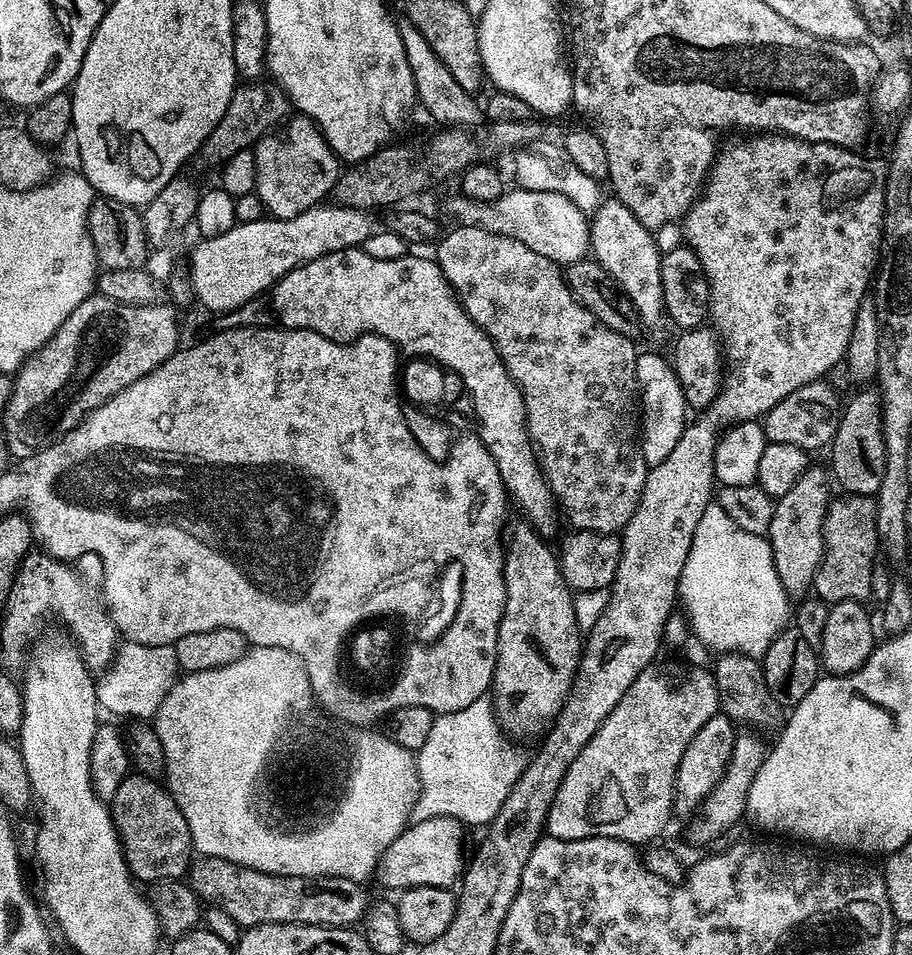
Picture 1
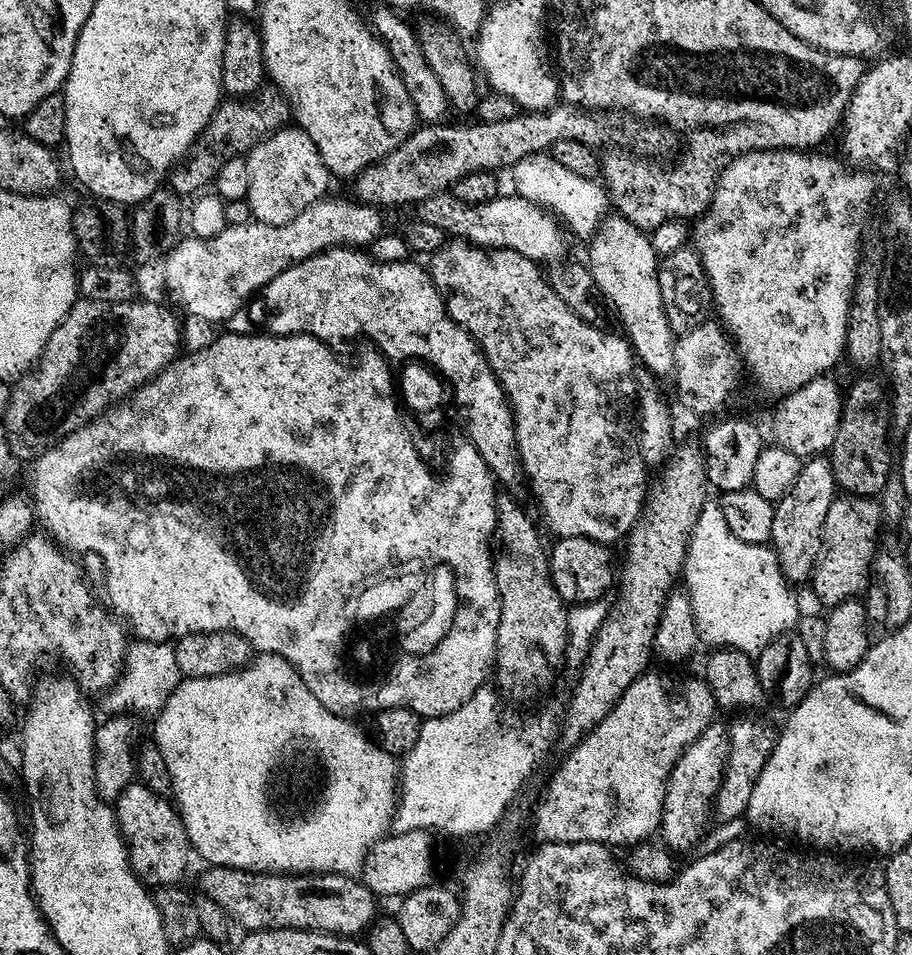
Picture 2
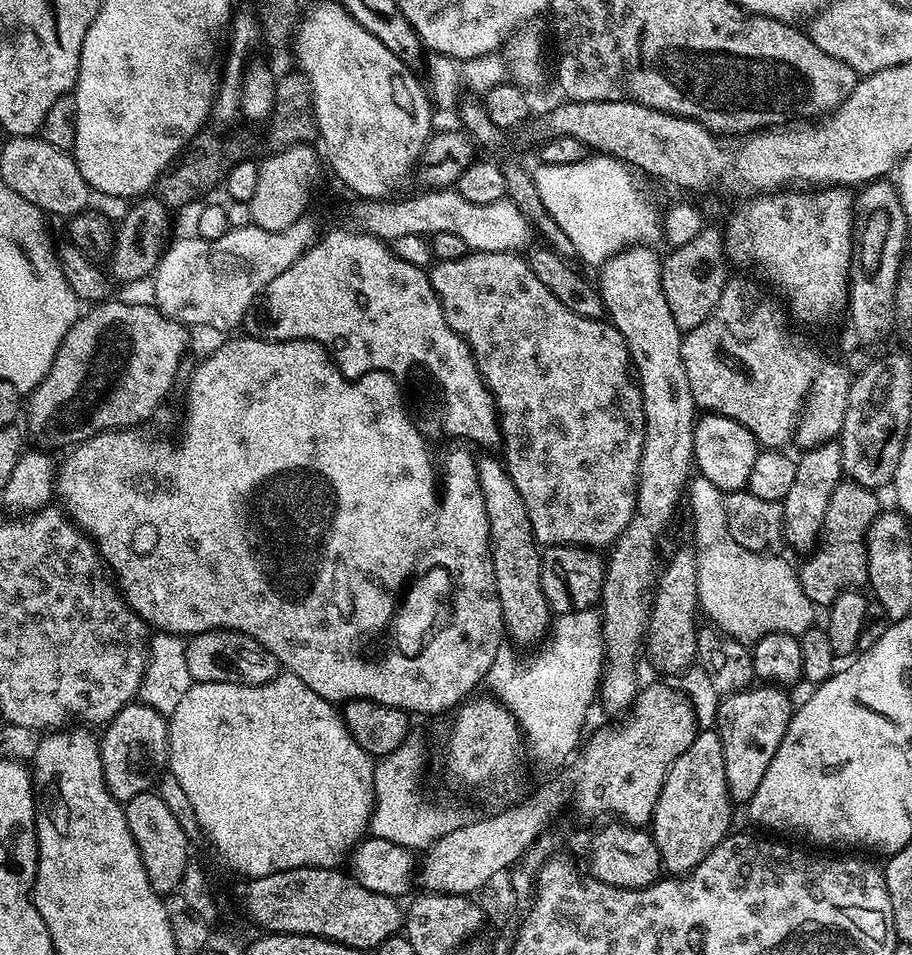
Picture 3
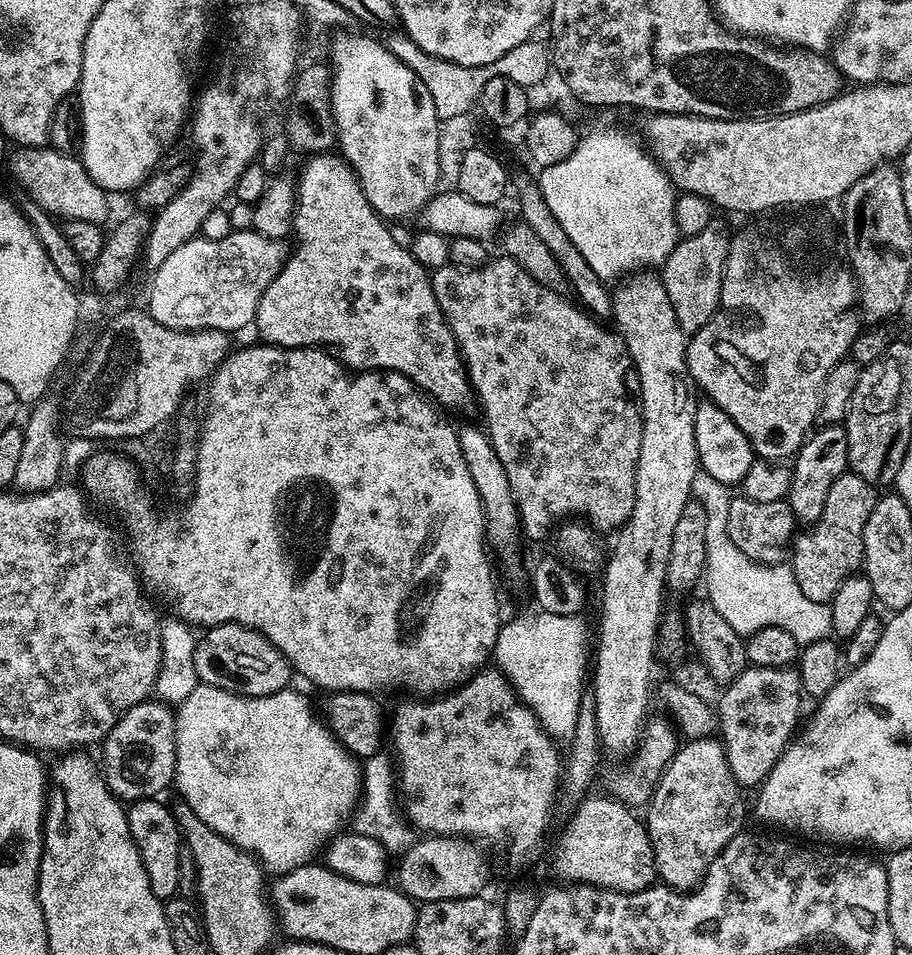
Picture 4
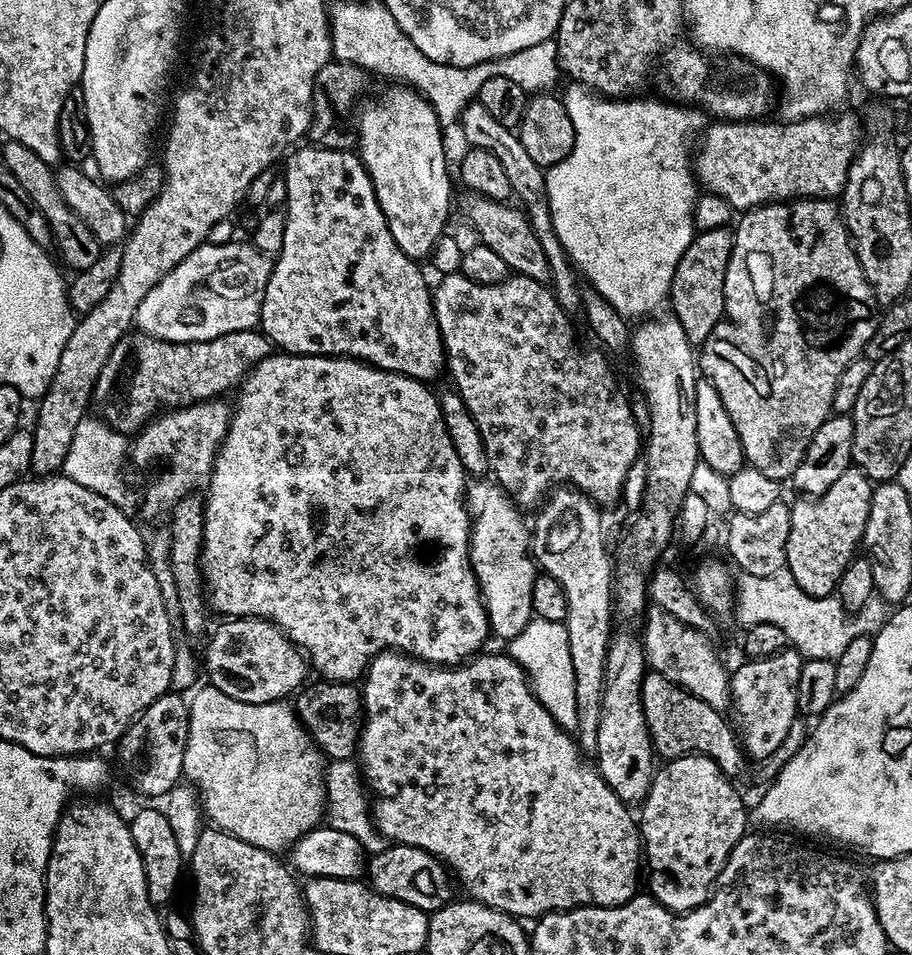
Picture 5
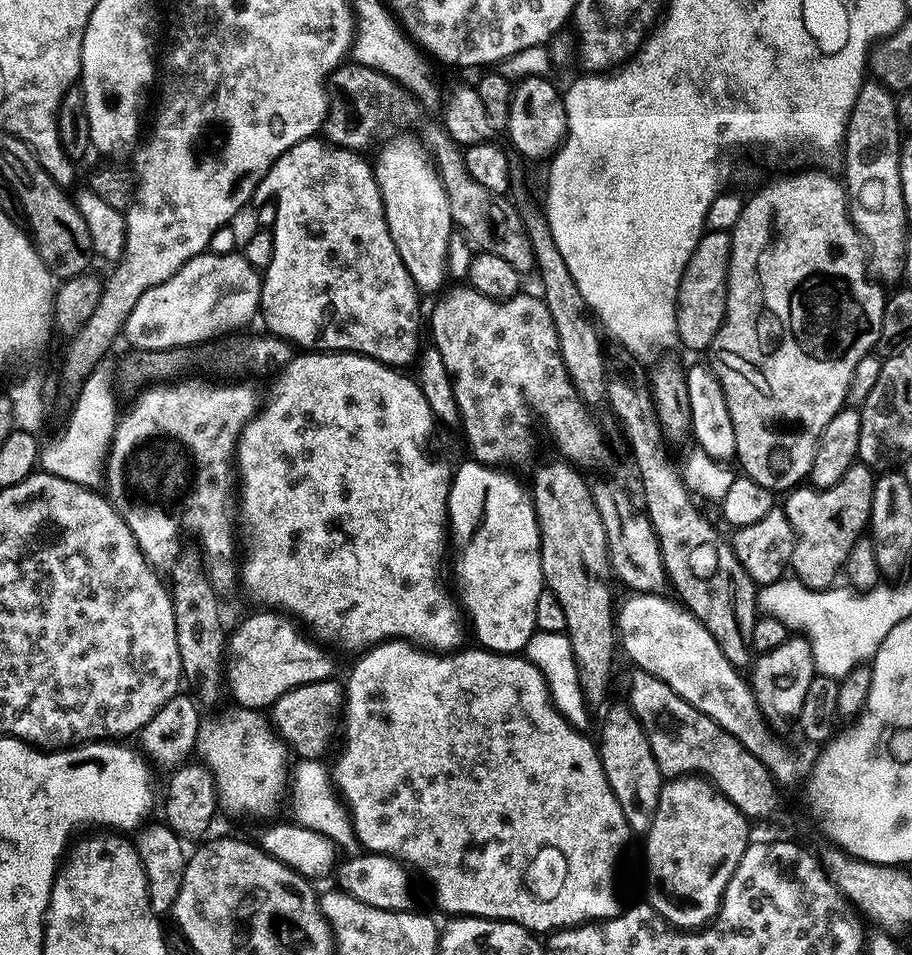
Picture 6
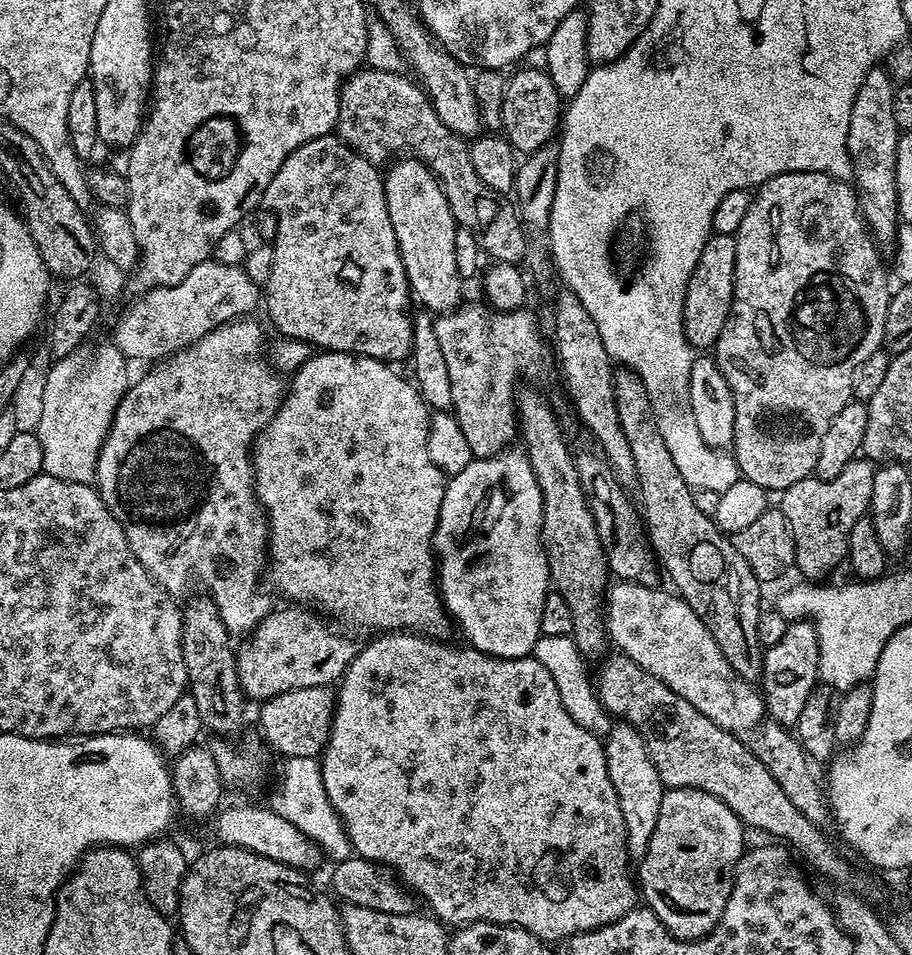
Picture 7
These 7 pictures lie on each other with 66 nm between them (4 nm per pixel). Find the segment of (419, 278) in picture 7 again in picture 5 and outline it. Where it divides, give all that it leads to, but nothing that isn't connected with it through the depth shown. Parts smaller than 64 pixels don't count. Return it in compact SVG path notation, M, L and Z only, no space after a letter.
M396 82L391 86L393 88L384 88L377 94L373 100L368 100L364 105L361 103L360 117L356 120L356 136L360 139L360 148L358 147L358 155L361 162L364 164L364 169L370 174L370 182L374 186L374 194L378 198L378 206L382 206L382 214L388 220L388 229L390 234L394 234L394 242L398 242L398 246L402 249L411 260L420 262L424 259L431 257L433 248L436 247L437 240L440 236L445 235L446 228L444 223L448 220L448 207L454 204L454 198L452 202L452 182L448 178L450 173L449 164L446 162L446 157L443 154L442 142L443 134L441 132L442 125L439 122L434 110L428 104L428 102L417 92L414 88L405 86L403 83Z

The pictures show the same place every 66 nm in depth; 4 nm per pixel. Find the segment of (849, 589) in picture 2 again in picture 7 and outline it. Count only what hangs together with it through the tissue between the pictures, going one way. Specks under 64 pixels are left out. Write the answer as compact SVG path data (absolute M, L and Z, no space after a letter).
M857 458L850 461L846 470L838 474L838 478L822 480L819 478L809 478L798 482L794 486L784 489L779 497L778 509L788 519L792 527L793 538L796 540L796 559L794 563L795 571L800 571L801 577L809 581L816 582L827 572L835 570L839 564L845 563L848 554L848 539L854 526L862 517L869 515L872 506L872 495L874 494L874 474L877 465L867 458Z

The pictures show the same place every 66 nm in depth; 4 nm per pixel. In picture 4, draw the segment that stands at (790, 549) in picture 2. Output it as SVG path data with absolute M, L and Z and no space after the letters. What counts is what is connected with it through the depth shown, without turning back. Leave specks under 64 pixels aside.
M843 423L817 427L796 452L790 467L792 488L788 491L786 501L792 508L795 519L801 525L811 526L815 520L822 518L822 510L826 506L826 494L830 494L830 486L834 486L834 482L843 472L849 471L848 443Z

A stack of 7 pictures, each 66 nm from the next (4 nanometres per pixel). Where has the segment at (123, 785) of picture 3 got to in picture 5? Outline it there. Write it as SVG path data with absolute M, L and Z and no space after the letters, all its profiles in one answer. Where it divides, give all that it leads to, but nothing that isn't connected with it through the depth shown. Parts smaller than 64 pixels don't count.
M170 690L158 698L126 729L115 745L120 768L128 775L132 788L144 796L167 797L184 775L186 738L190 730L189 701L179 691Z

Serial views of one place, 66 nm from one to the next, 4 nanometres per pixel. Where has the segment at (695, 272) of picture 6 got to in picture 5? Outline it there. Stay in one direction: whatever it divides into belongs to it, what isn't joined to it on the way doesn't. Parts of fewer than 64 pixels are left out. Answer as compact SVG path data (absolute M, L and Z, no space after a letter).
M728 226L697 231L690 246L686 246L686 254L682 254L682 262L678 262L674 270L670 312L678 318L678 326L682 326L682 331L693 346L704 344L706 338L710 338L710 330L714 330L724 316L724 283L733 235L733 229Z

